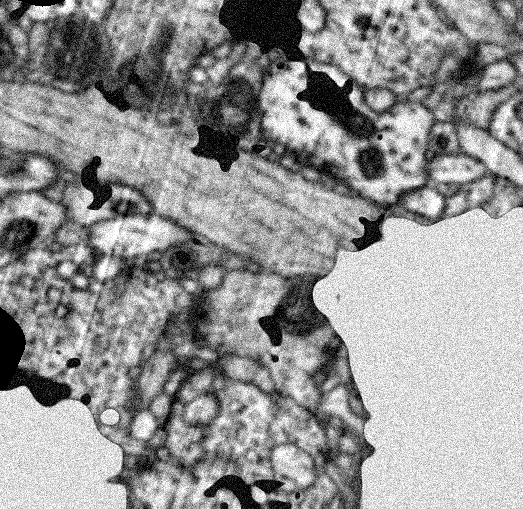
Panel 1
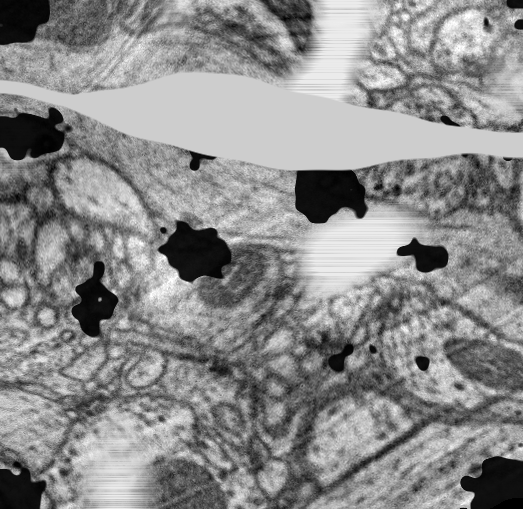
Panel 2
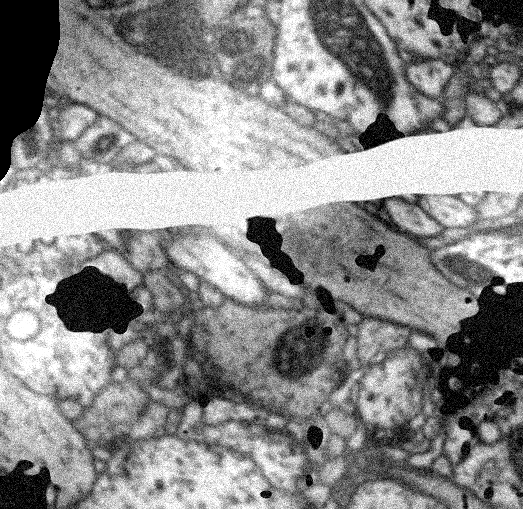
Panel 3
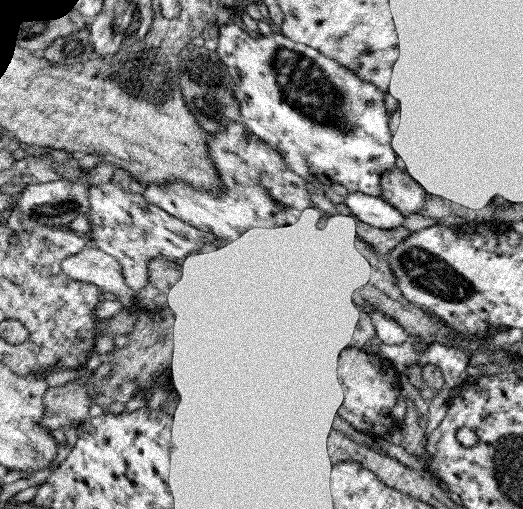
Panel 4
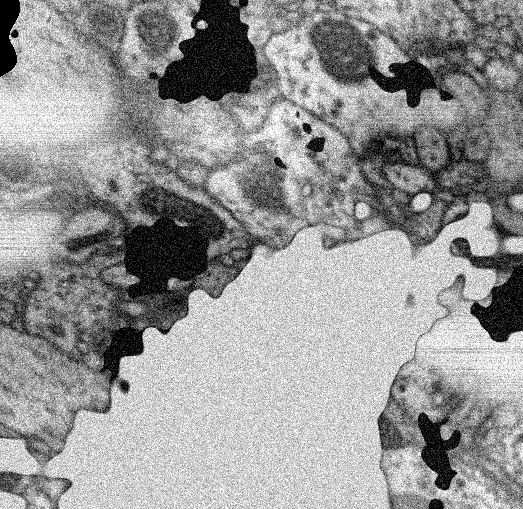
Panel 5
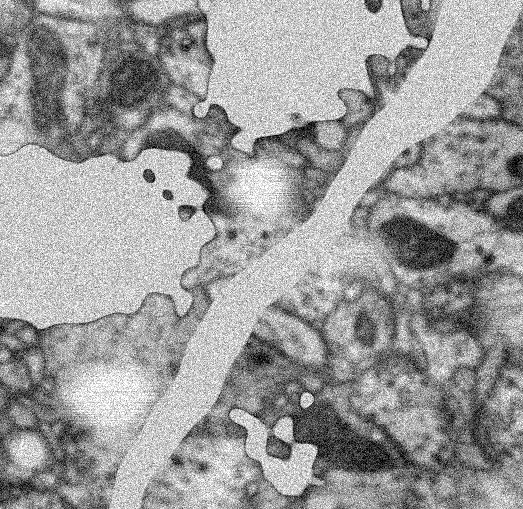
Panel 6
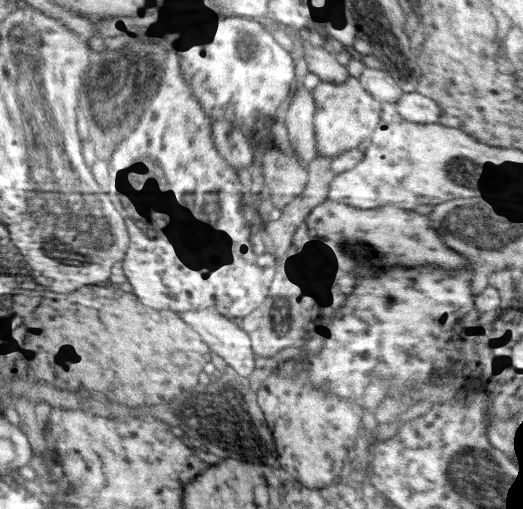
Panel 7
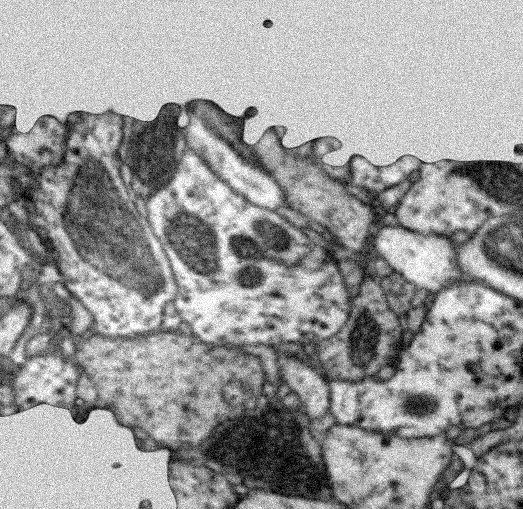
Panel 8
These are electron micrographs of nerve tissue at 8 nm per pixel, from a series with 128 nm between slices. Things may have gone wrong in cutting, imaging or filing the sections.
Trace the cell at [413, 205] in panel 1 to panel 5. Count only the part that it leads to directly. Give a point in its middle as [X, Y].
[414, 180]

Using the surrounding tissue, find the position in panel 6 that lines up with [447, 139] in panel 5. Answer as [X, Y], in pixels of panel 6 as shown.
[351, 127]

